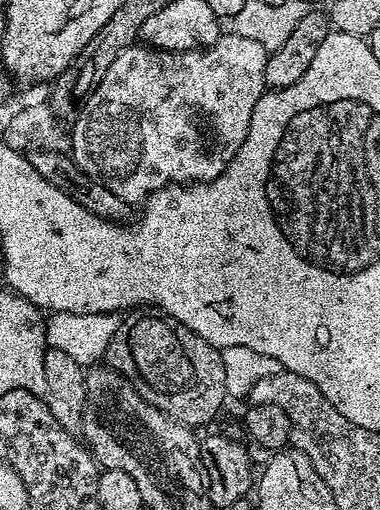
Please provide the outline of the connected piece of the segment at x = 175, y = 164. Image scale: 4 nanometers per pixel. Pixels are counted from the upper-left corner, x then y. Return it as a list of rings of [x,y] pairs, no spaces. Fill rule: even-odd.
[[[235,33],[219,34],[211,47],[199,51],[159,51],[149,45],[126,47],[86,96],[73,120],[75,165],[83,175],[112,189],[128,205],[145,203],[161,187],[210,182],[244,145],[252,109],[256,109],[256,101],[267,90],[264,81],[267,54],[259,41]]]

